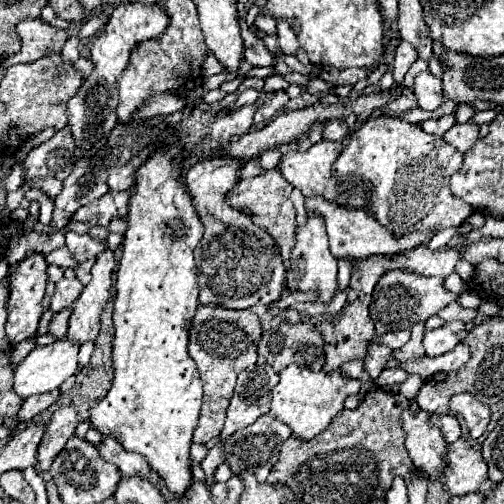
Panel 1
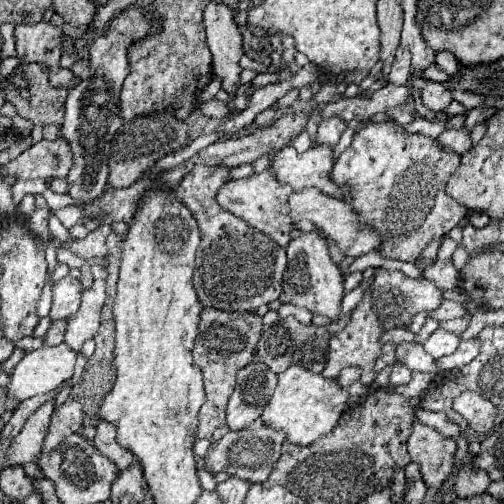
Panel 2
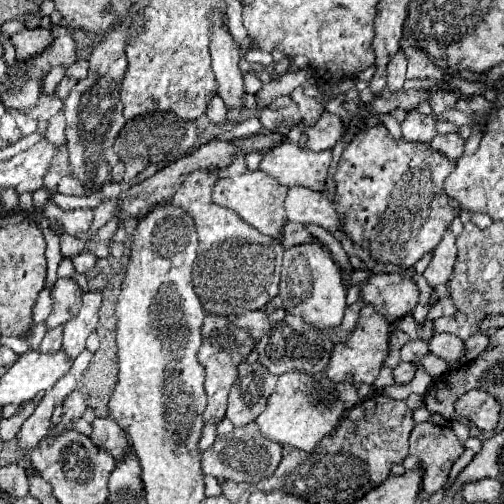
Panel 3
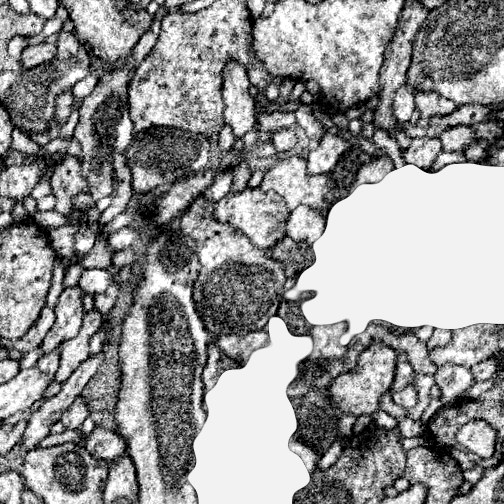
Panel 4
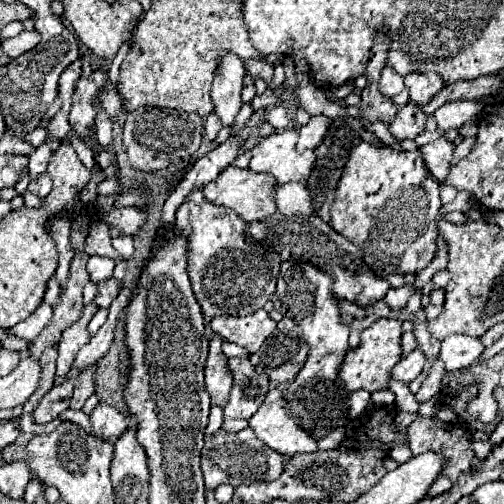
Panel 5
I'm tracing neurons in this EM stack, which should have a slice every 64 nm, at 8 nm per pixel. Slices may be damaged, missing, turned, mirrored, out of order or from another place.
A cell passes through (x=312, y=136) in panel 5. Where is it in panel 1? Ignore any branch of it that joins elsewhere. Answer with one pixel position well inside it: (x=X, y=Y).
(x=336, y=130)

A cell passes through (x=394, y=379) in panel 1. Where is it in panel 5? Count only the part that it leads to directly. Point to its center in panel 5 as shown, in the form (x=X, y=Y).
(x=406, y=370)

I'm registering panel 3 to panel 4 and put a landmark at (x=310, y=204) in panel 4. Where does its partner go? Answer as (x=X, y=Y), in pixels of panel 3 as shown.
(x=304, y=181)

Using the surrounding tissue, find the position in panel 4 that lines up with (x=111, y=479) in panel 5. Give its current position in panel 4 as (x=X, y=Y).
(x=106, y=494)

